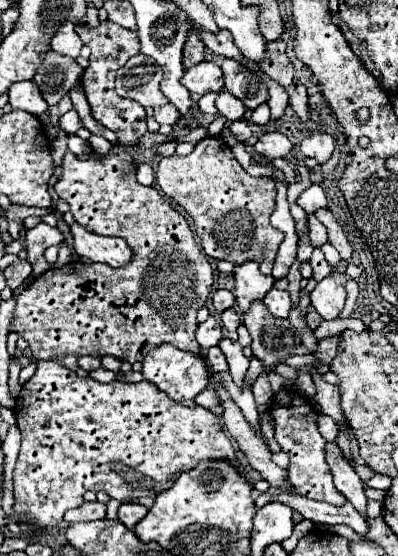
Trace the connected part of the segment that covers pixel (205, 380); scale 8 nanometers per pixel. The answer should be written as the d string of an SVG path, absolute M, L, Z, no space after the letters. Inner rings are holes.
M156 345L142 363L142 375L146 381L154 383L160 391L164 391L174 401L192 401L204 387L210 383L208 361L200 353L188 353L184 349L176 349L174 345Z

